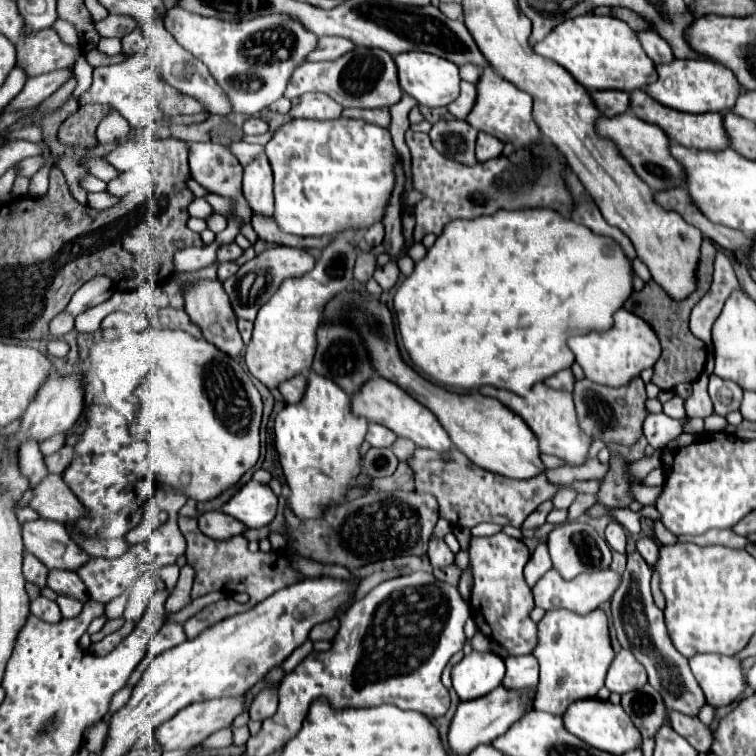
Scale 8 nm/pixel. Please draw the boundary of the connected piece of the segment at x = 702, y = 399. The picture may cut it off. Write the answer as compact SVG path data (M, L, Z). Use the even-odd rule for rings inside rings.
M702 373L696 383L692 383L692 393L690 397L684 401L684 409L688 417L708 417L712 415L712 401L708 395L708 375Z

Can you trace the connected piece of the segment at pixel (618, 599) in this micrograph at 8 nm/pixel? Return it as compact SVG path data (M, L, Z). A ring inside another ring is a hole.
M638 551L628 553L628 565L626 565L626 571L622 573L622 585L616 591L616 595L612 597L614 629L616 629L620 645L624 649L632 651L634 657L644 665L644 669L648 673L648 683L662 695L666 707L686 713L686 715L696 715L698 709L706 703L706 699L688 667L688 659L684 659L674 649L672 641L668 637L668 631L664 625L664 615L652 601L650 577L652 577L652 569L640 557L640 553Z

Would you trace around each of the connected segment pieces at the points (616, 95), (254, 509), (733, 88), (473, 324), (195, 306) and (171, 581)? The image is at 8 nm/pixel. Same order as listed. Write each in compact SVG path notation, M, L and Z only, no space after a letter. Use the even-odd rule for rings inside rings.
M594 91L592 97L604 117L616 117L630 109L630 95L626 91Z
M248 481L228 503L224 503L222 511L242 521L246 527L260 529L274 519L276 507L278 507L278 497L272 493L268 485Z
M674 59L668 65L656 65L658 81L642 87L652 99L668 105L670 109L680 109L686 113L708 113L708 111L730 111L740 95L740 85L730 69L714 61L700 59Z
M528 209L528 211L498 211L490 217L480 219L456 219L446 225L442 235L436 243L428 249L424 259L414 265L412 275L408 275L396 289L394 295L394 313L398 321L398 329L402 335L404 349L410 355L414 367L424 373L436 385L446 389L460 389L460 391L476 391L482 385L492 385L498 389L508 389L518 393L520 397L526 395L536 383L552 377L554 373L570 367L574 363L574 353L568 349L566 339L574 333L588 333L588 331L604 331L612 325L612 315L624 305L628 295L632 293L632 263L626 259L618 243L610 237L596 235L584 225L576 225L572 219L562 219L552 209Z
M196 279L196 281L188 283L184 287L184 311L190 315L190 319L196 325L200 325L204 339L214 343L224 353L236 357L244 349L242 337L240 337L238 327L236 327L236 315L230 307L228 295L224 293L222 283L218 279Z
M168 565L168 567L162 567L160 571L158 571L158 575L164 579L164 583L166 583L166 589L168 589L168 593L172 593L174 591L174 587L176 587L176 581L178 581L178 565Z

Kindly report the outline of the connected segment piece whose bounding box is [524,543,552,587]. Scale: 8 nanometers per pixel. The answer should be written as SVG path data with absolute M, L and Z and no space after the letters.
M540 543L540 545L534 549L530 561L528 561L526 567L524 567L524 579L526 579L528 587L534 587L536 581L538 581L546 571L550 571L550 567L552 567L552 563L550 563L548 549L546 549L544 543Z

